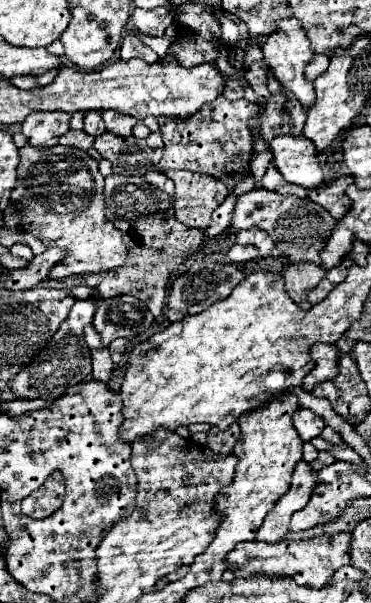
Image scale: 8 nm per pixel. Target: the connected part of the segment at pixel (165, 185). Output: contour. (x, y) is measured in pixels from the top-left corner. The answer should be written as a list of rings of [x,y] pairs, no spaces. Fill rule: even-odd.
[[[150,169],[149,173],[146,173],[144,177],[146,181],[153,183],[157,189],[161,189],[161,191],[165,191],[165,193],[173,195],[175,187],[173,187],[173,181],[171,181],[167,175],[163,175],[163,173],[157,173],[157,171]]]

